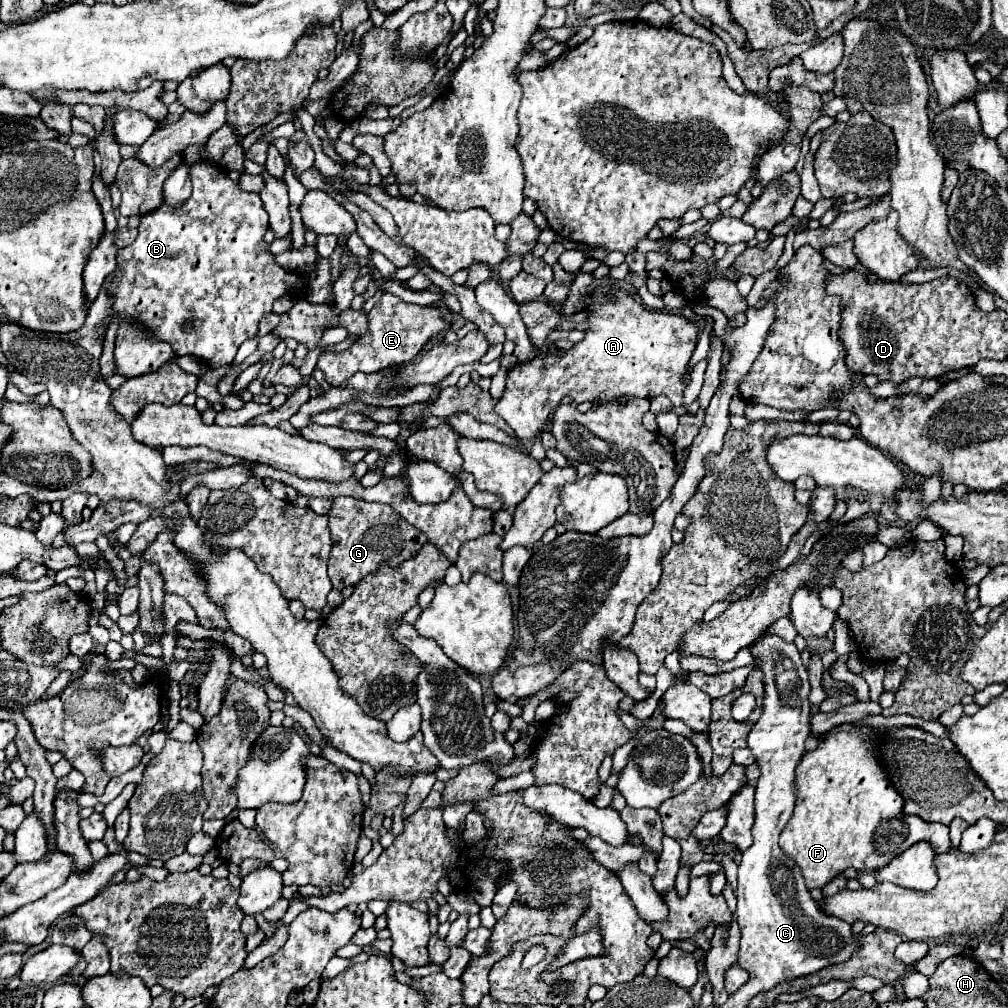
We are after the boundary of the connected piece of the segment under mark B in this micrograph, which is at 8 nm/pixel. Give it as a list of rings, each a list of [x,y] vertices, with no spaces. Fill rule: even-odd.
[[[208,160],[192,164],[190,178],[194,186],[192,196],[176,208],[162,202],[156,210],[144,214],[140,218],[138,238],[130,246],[118,250],[116,258],[122,276],[116,278],[110,288],[116,296],[112,316],[132,316],[152,330],[154,336],[170,342],[174,354],[192,354],[210,362],[212,368],[220,368],[234,360],[238,346],[246,338],[258,334],[258,322],[272,312],[272,302],[276,298],[290,292],[292,296],[302,296],[308,286],[302,274],[284,270],[270,252],[270,244],[264,240],[268,214],[258,194],[240,190],[238,182]],[[190,318],[194,320],[194,328],[190,334],[184,334],[182,324]]]

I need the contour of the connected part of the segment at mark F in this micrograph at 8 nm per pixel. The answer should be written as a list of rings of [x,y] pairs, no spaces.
[[[854,726],[848,730],[844,728],[830,730],[830,734],[820,742],[816,750],[804,754],[800,766],[796,768],[796,806],[790,822],[780,834],[780,848],[798,864],[808,890],[824,888],[846,868],[874,874],[876,868],[886,866],[892,858],[896,858],[922,838],[930,842],[938,850],[938,854],[950,850],[948,826],[928,824],[918,816],[902,814],[904,800],[900,794],[896,794],[894,786],[890,786],[888,776],[878,762],[876,754],[878,736],[880,736],[878,730],[860,730]]]

